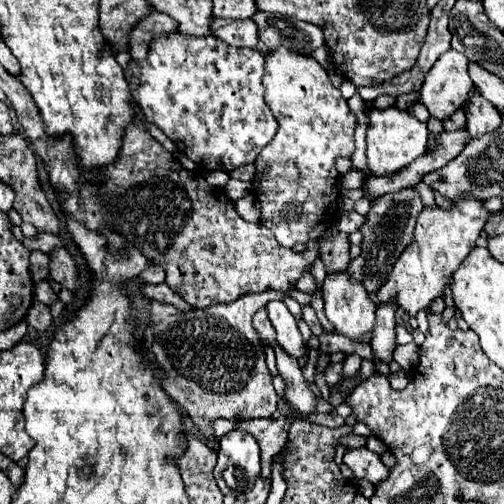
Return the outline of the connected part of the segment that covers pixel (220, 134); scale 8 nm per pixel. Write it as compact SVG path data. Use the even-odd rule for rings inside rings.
M175 33L167 39L159 39L159 43L149 49L145 61L129 61L125 77L129 81L131 95L143 109L147 121L155 123L183 155L207 171L223 169L231 173L237 167L253 163L277 131L277 121L263 99L263 65L265 55L259 49L231 47L211 35L187 37Z

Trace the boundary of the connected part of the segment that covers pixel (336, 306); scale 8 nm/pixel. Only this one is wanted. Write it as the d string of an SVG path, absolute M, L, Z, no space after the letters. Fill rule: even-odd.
M347 271L327 273L321 293L325 315L335 325L337 333L357 339L373 329L375 303L369 299L363 283L351 281Z

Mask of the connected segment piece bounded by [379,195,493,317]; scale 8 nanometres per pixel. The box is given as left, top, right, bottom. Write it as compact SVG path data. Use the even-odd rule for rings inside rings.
M473 195L453 201L449 209L437 205L425 207L417 219L411 243L403 249L403 253L393 265L389 281L379 291L379 301L387 303L387 299L395 299L399 307L413 317L419 311L429 309L431 301L443 295L445 287L451 281L453 271L469 255L475 239L479 237L491 215L493 213L483 207L483 199L475 199Z

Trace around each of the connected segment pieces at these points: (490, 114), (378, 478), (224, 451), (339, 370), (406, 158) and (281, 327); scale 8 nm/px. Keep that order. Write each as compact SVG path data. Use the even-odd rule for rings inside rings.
M479 93L469 95L467 103L463 105L463 111L467 115L467 131L473 139L485 135L487 131L495 131L501 123L499 111L491 103L487 103L487 99L483 99Z
M365 447L361 449L349 449L343 457L343 463L355 473L357 479L367 479L373 485L381 483L389 477L389 467L381 463L381 457Z
M235 429L229 431L225 437L221 437L219 445L221 447L219 447L219 459L215 471L223 473L227 465L241 467L247 483L253 485L255 475L259 475L261 471L261 449L257 439L247 431Z
M331 363L325 371L325 380L333 386L343 378L343 363Z
M397 107L387 109L371 109L369 125L367 125L367 161L369 169L375 175L391 175L405 165L413 163L427 151L427 125L413 117L409 111L401 111Z
M269 301L267 303L267 315L269 315L269 321L273 323L273 327L277 331L279 345L287 353L291 353L295 357L303 357L307 353L307 349L303 347L303 339L301 339L301 331L297 327L297 321L289 313L285 303L283 301Z

